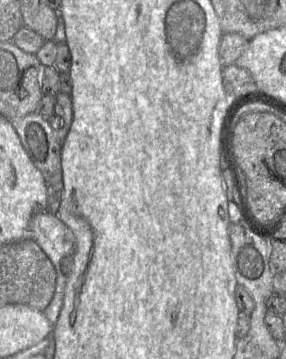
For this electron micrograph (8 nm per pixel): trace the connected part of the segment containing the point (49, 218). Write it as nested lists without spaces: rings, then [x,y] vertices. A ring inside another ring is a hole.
[[[46,211],[34,218],[34,240],[51,260],[56,271],[55,292],[43,311],[54,325],[63,306],[68,272],[66,258],[74,255],[75,237],[71,229],[56,214]]]

